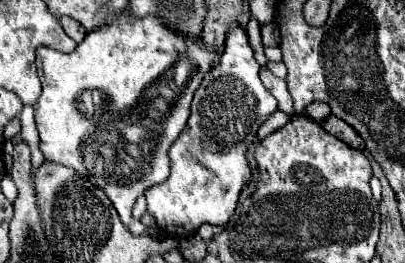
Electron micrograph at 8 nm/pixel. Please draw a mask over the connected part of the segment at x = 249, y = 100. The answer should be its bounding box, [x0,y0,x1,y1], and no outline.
[145,25,277,239]

